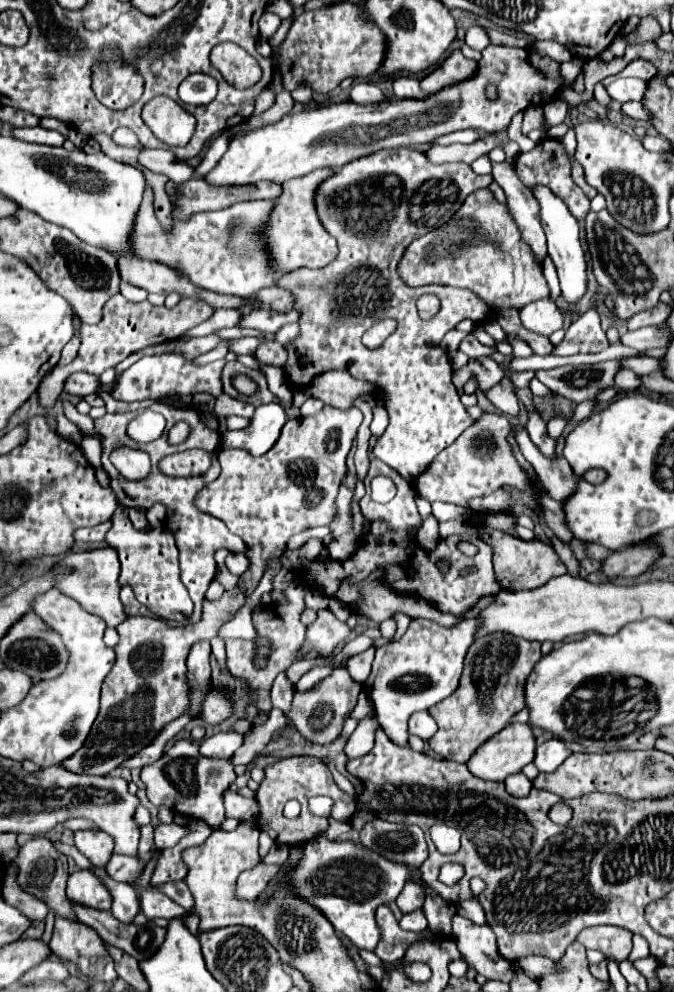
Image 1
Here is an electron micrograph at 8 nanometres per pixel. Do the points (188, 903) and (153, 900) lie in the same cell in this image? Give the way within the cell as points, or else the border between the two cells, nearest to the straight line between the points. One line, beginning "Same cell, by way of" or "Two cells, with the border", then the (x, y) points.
Two cells, with the border (157, 888), (160, 892), (167, 894), (172, 900), (174, 900), (174, 902), (181, 905), (186, 910), (186, 912)

